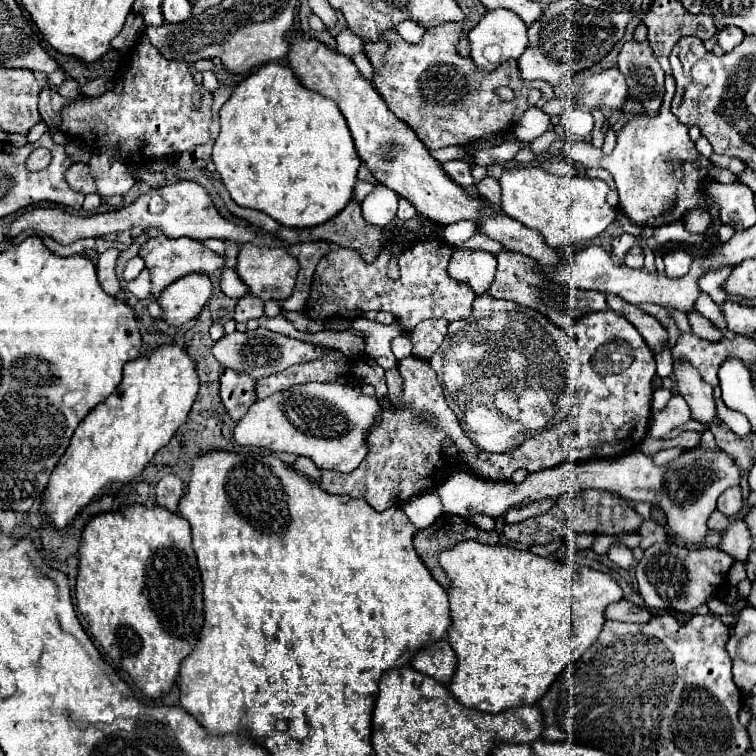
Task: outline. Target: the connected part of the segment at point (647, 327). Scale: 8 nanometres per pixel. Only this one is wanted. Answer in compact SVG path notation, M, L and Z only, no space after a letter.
M613 293L607 295L607 305L609 309L621 313L629 323L637 327L637 331L643 335L643 339L647 341L649 349L655 355L667 347L667 331L653 315L641 311L637 305L627 305L627 301L623 301L621 297L615 297Z

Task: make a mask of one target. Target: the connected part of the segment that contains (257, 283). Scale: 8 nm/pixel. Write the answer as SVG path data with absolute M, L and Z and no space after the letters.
M245 243L239 251L237 273L243 279L243 283L249 287L249 291L263 301L275 299L275 301L283 303L293 293L297 271L299 271L299 261L295 257L291 257L283 247L267 249L267 247L257 247L253 243Z

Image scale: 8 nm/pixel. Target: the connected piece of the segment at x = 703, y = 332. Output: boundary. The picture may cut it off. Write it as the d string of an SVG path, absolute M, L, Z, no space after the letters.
M692 311L688 314L689 324L693 333L699 335L702 339L717 342L721 340L721 335L712 323L699 314L697 311Z

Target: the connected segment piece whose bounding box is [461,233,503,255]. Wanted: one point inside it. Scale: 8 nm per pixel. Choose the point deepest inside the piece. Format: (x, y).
(478, 241)

